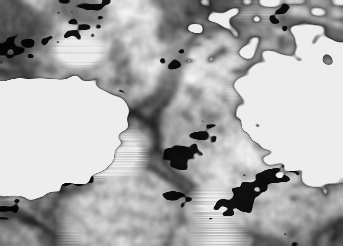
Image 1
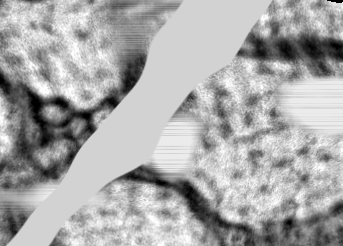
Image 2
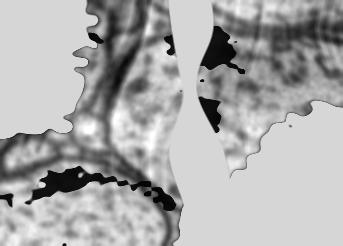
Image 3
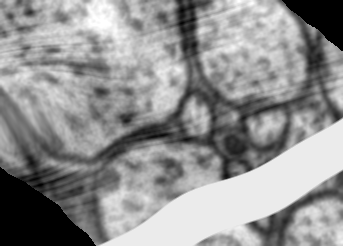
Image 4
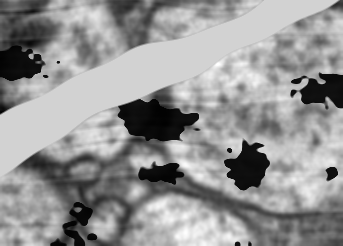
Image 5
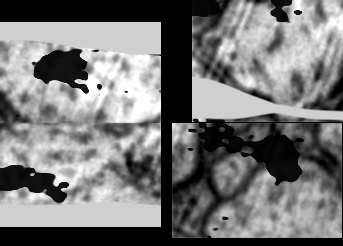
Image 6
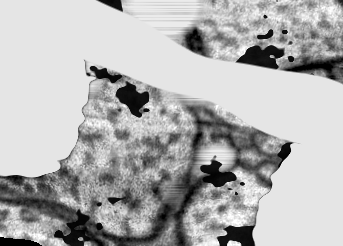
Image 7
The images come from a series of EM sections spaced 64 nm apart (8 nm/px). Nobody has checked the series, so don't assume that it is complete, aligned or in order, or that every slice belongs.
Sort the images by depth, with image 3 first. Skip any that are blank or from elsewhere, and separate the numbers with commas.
3, 7, 2, 6, 5, 1, 4

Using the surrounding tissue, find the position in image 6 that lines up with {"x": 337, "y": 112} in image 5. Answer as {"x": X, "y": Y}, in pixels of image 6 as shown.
{"x": 141, "y": 70}

